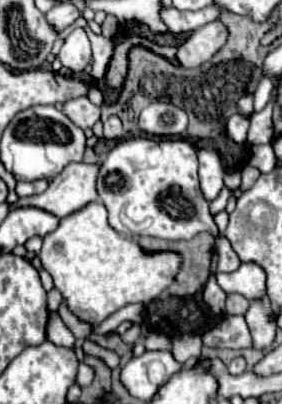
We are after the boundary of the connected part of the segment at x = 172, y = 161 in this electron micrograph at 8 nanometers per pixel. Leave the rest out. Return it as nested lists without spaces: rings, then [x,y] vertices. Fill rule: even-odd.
[[[135,137],[125,139],[119,145],[115,145],[105,161],[101,163],[99,179],[97,179],[97,193],[101,203],[109,211],[109,225],[125,235],[125,237],[159,237],[159,239],[189,239],[195,237],[201,231],[213,233],[215,245],[218,249],[217,273],[233,273],[239,269],[241,261],[235,255],[231,243],[220,237],[217,225],[213,221],[213,215],[209,211],[209,201],[203,197],[199,189],[199,177],[197,177],[197,151],[187,141],[157,141],[147,137]]]

